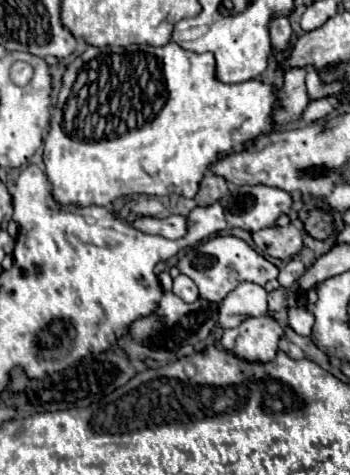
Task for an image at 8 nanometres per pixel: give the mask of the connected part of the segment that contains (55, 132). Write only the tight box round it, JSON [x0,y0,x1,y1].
[43,42,279,206]

